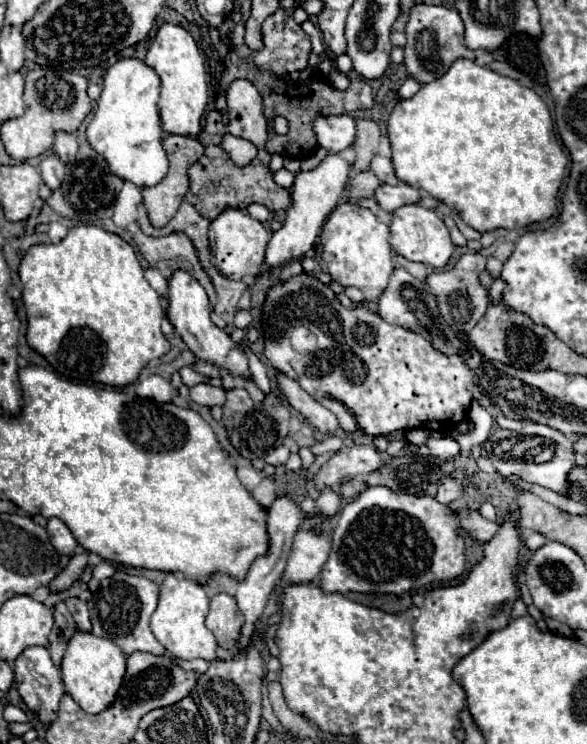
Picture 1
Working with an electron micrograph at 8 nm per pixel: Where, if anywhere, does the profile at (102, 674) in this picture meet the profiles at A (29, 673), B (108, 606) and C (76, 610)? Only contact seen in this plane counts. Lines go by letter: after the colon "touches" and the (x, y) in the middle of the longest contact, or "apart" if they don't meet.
A: touches (62, 679)
B: touches (112, 641)
C: touches (84, 631)

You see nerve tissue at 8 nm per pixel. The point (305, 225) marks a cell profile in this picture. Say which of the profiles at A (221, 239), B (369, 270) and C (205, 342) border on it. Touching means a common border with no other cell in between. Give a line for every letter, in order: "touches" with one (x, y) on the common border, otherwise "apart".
A: touches (265, 250)
B: touches (326, 220)
C: apart

